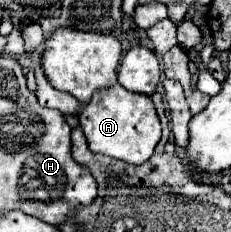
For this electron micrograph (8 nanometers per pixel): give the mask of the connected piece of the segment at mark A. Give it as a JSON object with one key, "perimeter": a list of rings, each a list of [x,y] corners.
{"perimeter":[[[113,84],[105,90],[95,92],[91,102],[83,106],[79,124],[93,152],[107,154],[129,164],[147,162],[161,138],[161,124],[151,98],[145,94],[129,92],[121,84]]]}

